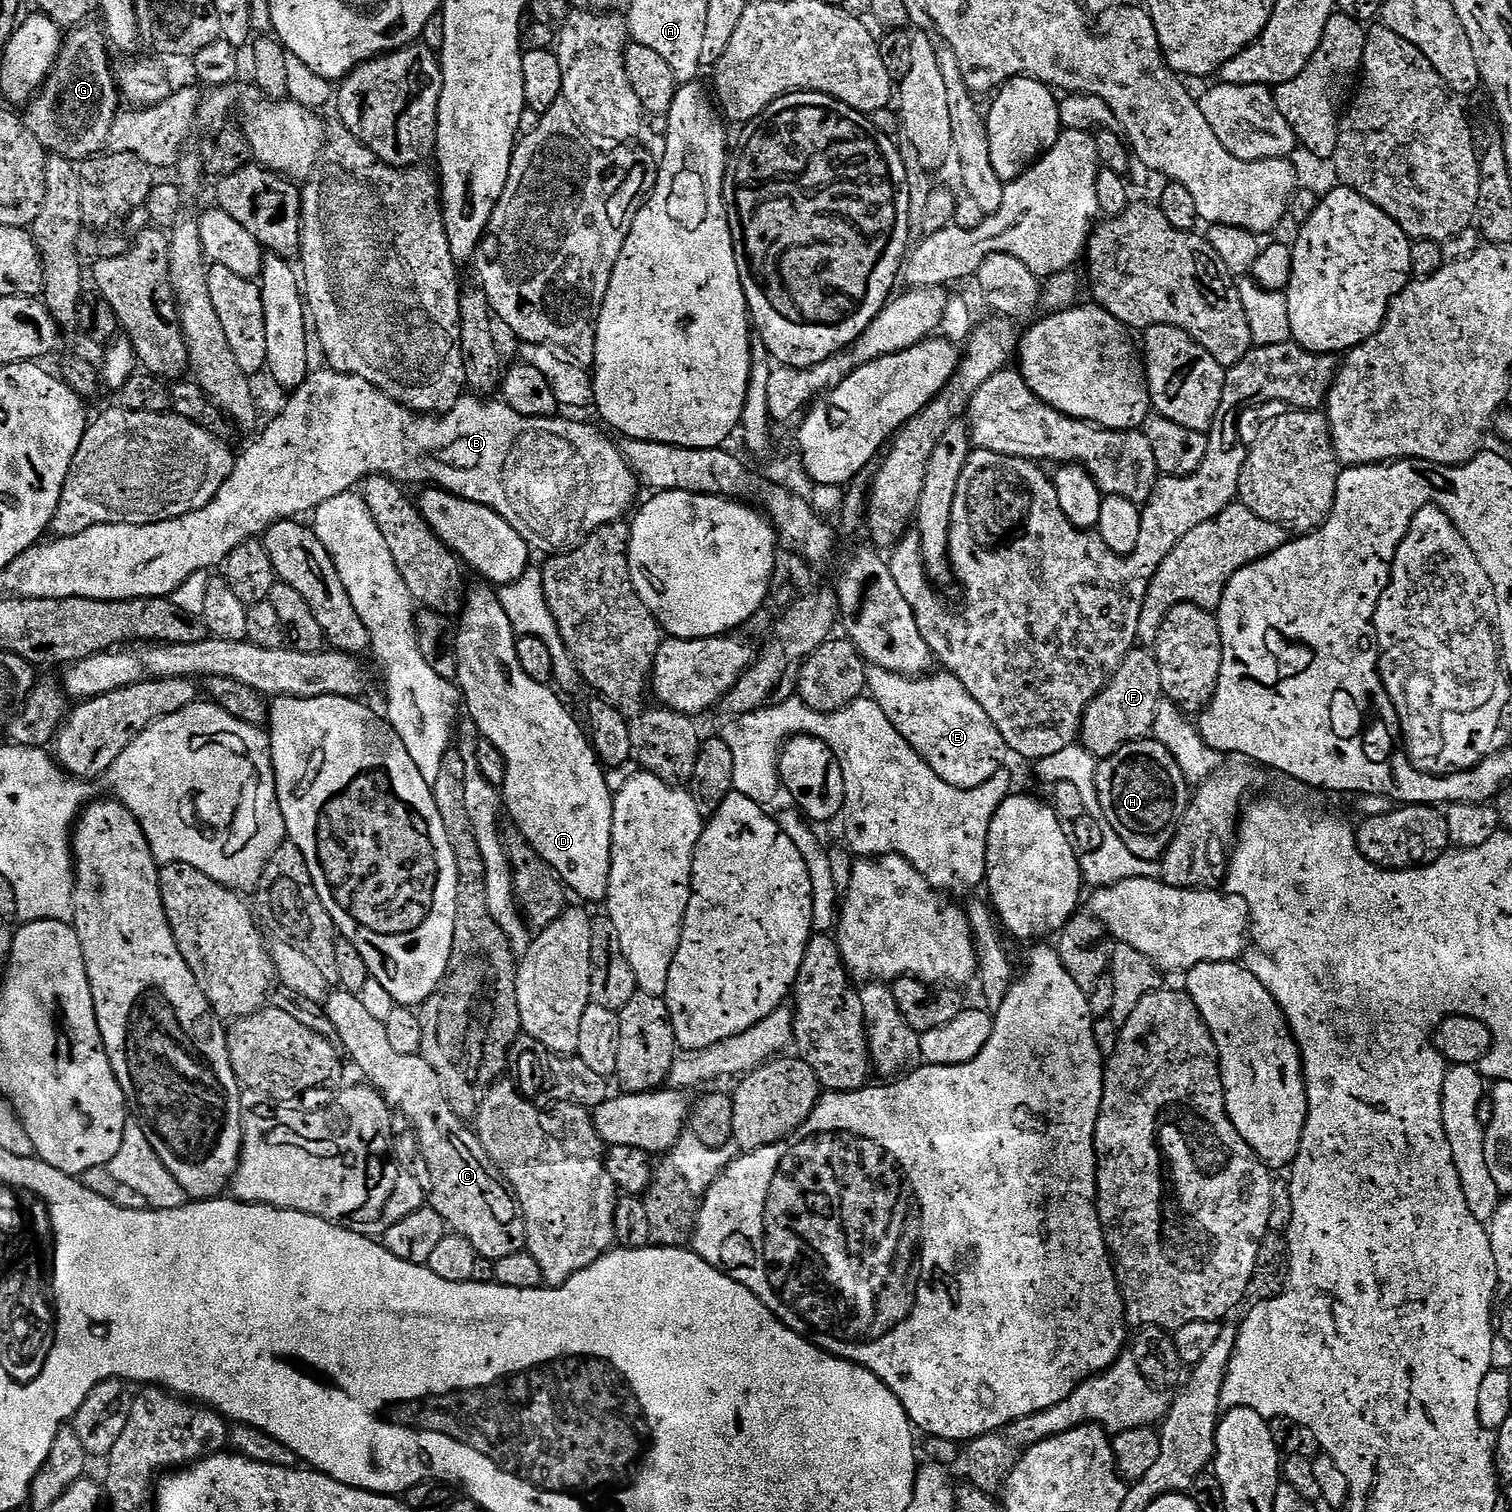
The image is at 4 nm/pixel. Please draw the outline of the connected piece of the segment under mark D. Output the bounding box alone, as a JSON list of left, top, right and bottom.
[454,586,614,905]

